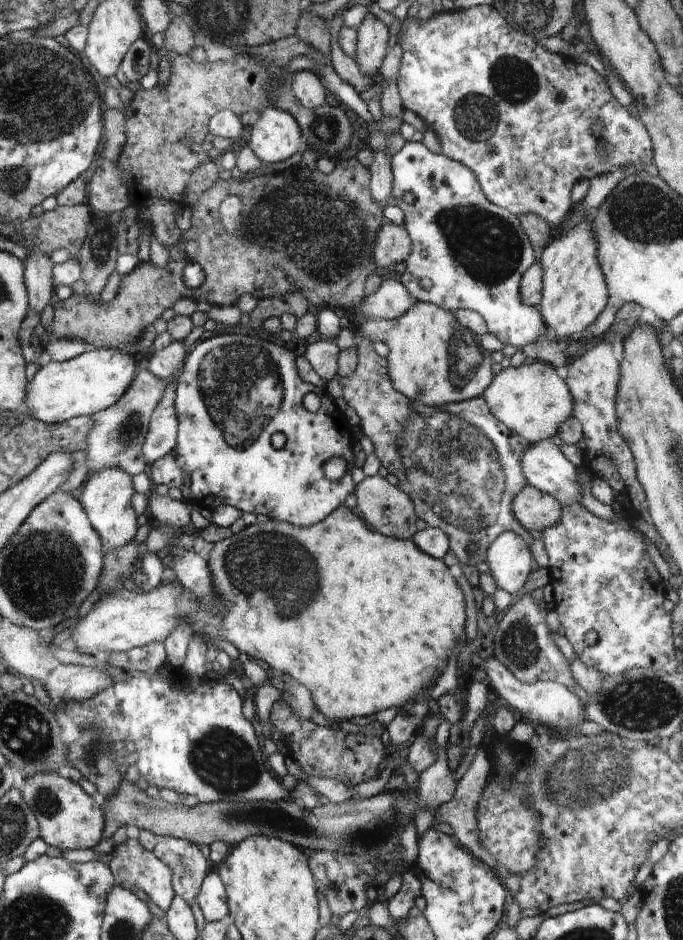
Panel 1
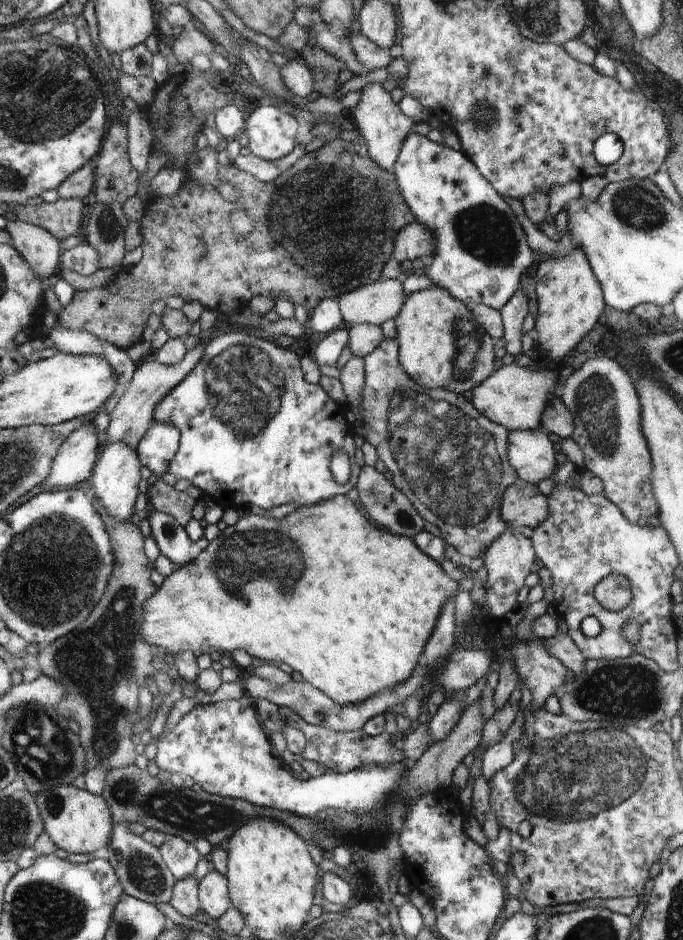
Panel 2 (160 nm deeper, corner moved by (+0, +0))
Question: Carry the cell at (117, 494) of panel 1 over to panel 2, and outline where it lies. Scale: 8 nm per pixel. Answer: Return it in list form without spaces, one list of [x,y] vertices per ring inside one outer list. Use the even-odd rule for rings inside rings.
[[[109,443],[100,449],[100,454],[94,469],[92,470],[92,489],[93,495],[98,498],[100,508],[104,508],[110,516],[122,522],[128,522],[130,514],[134,512],[134,502],[138,496],[138,482],[140,482],[141,460],[134,448],[128,444]]]

